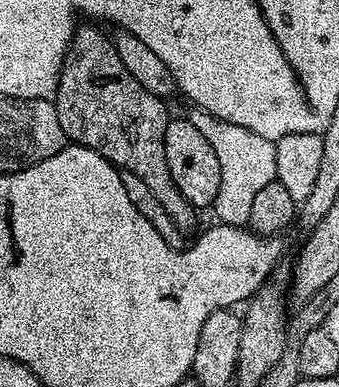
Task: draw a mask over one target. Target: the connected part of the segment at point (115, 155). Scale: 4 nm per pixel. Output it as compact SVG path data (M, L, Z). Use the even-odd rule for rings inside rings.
M79 25L74 31L74 38L70 41L70 47L66 53L66 59L62 65L60 72L60 80L58 81L58 91L55 92L52 99L56 108L56 116L60 116L60 128L64 128L67 139L75 147L85 148L87 150L95 150L98 157L105 158L109 165L117 168L119 171L127 170L136 176L140 176L140 180L144 180L144 184L148 184L148 192L152 192L152 196L156 196L156 200L160 200L160 204L164 204L164 212L168 212L168 216L172 216L172 220L184 232L190 232L194 226L195 207L190 205L188 200L184 200L184 196L180 196L180 188L176 188L176 184L172 180L172 172L168 172L168 160L164 156L164 132L166 131L166 123L168 121L168 113L166 114L167 103L161 98L157 98L152 92L148 92L148 88L144 88L138 81L131 76L128 68L124 68L124 63L121 62L120 56L116 52L113 41L109 37L106 38L94 26Z

